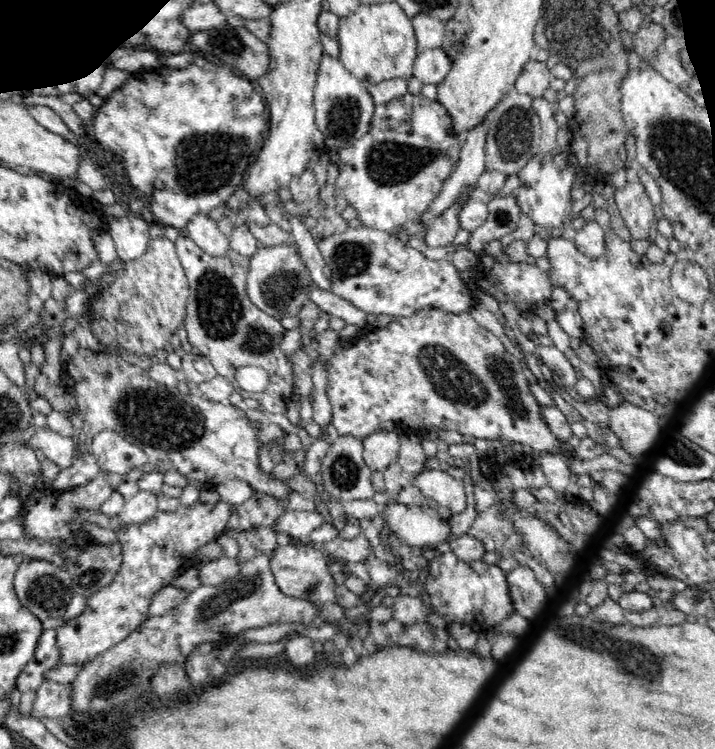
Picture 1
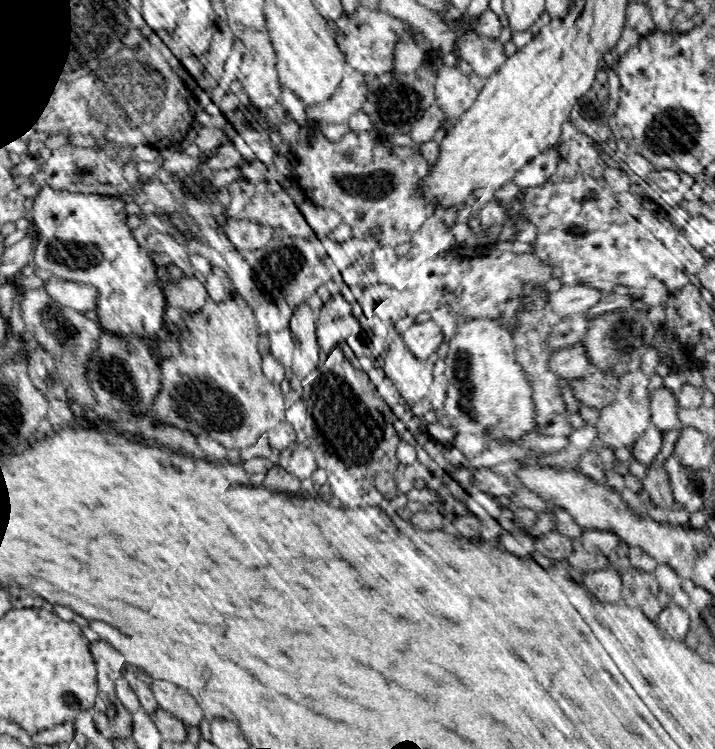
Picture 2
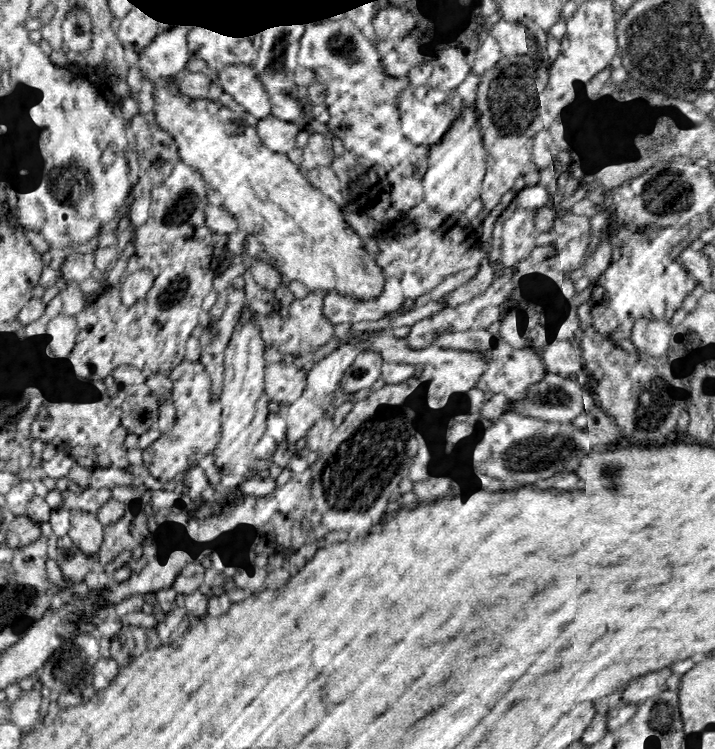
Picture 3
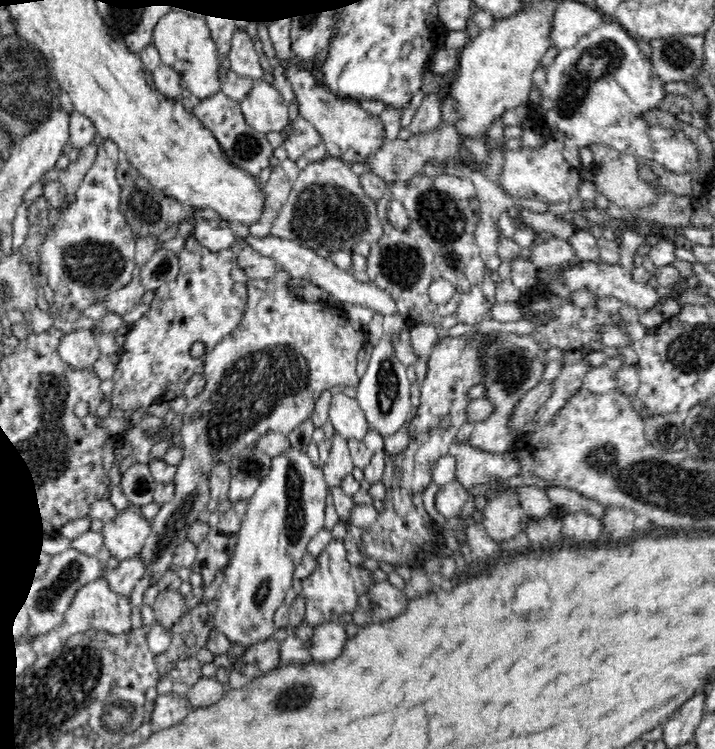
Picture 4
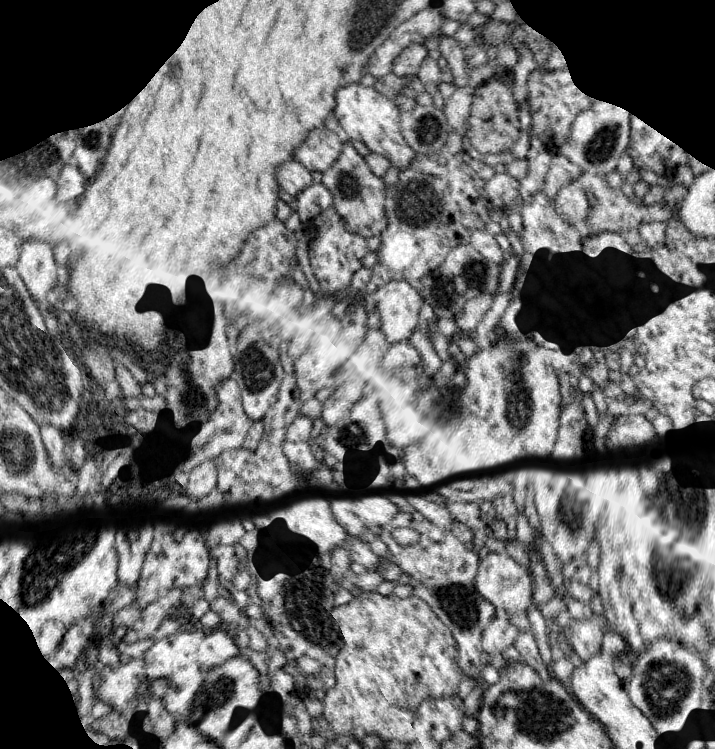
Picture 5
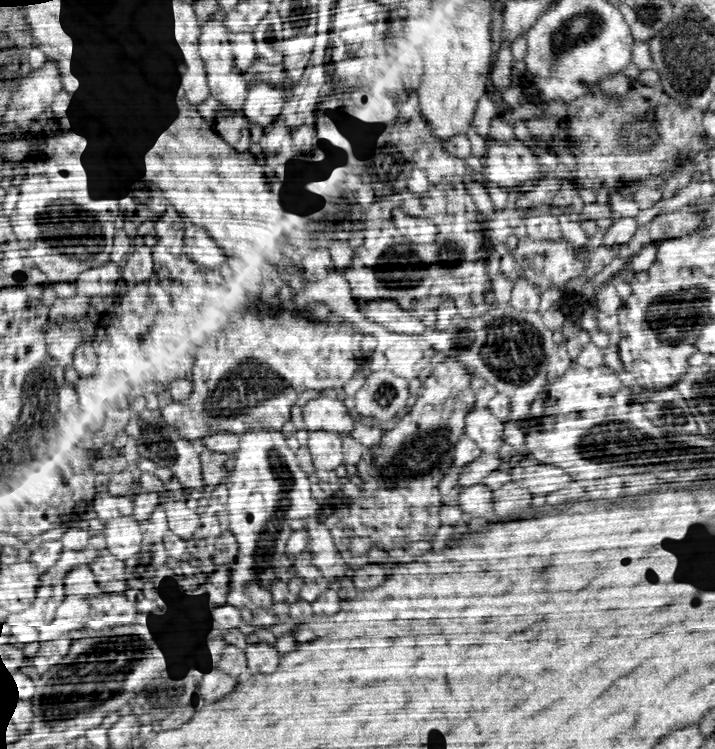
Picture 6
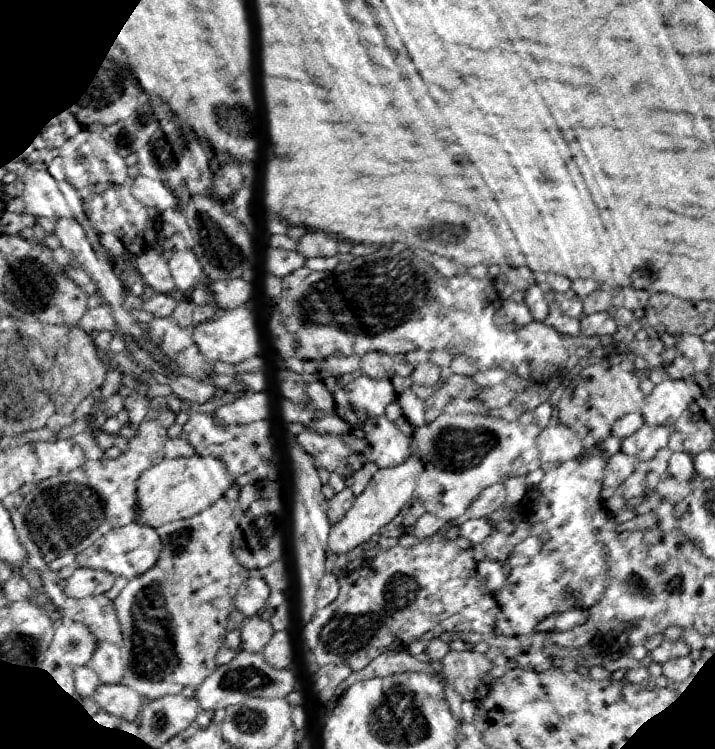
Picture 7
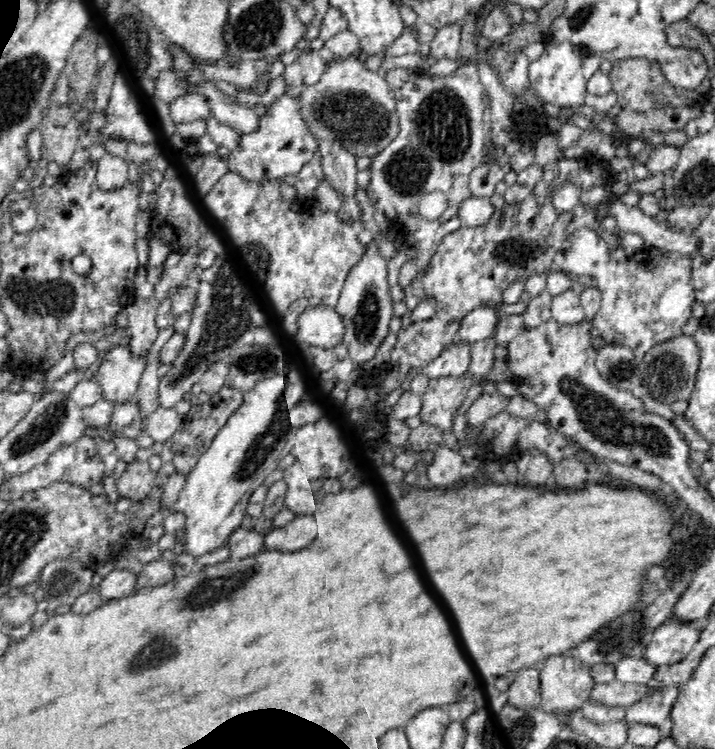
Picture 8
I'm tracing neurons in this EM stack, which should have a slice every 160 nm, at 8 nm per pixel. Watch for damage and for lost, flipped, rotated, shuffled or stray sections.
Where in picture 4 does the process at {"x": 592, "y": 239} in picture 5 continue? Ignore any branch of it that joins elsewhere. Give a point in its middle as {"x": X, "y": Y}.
{"x": 125, "y": 535}

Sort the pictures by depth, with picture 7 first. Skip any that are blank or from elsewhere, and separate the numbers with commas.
7, 3, 2, 6, 4, 8, 1, 5

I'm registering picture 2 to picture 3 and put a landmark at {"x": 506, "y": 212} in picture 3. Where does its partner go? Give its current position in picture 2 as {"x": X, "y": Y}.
{"x": 261, "y": 130}

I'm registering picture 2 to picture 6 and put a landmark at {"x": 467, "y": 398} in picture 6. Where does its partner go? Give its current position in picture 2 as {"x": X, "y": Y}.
{"x": 316, "y": 328}

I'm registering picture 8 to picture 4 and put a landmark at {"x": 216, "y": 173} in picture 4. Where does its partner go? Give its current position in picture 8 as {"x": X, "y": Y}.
{"x": 231, "y": 39}

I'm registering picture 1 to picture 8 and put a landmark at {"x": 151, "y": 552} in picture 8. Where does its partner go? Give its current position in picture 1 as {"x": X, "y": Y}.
{"x": 599, "y": 578}

